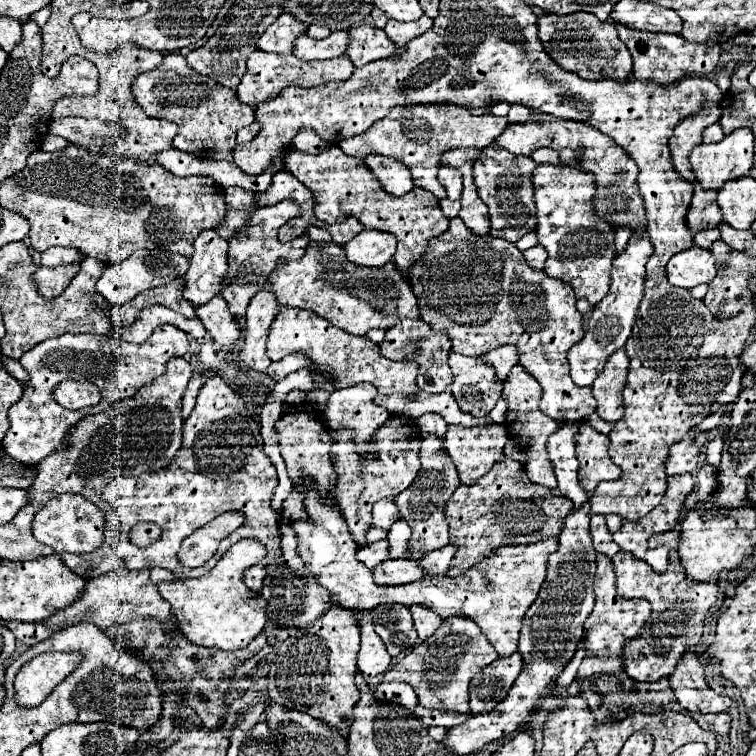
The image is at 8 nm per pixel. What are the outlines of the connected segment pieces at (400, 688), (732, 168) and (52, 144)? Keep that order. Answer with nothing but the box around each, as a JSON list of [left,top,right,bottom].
[[374,681,418,711],[690,127,754,189],[42,135,70,151]]

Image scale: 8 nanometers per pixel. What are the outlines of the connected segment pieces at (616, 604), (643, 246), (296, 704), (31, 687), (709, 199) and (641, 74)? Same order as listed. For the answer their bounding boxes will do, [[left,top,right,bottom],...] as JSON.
[[576,553,650,677],[568,235,652,387],[268,605,360,729],[14,653,80,707],[688,181,722,233],[616,23,720,83]]

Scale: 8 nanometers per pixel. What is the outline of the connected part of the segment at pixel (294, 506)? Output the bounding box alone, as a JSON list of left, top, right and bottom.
[282,491,306,523]

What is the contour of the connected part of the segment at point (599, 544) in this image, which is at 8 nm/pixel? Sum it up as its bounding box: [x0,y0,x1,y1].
[590,515,614,551]

